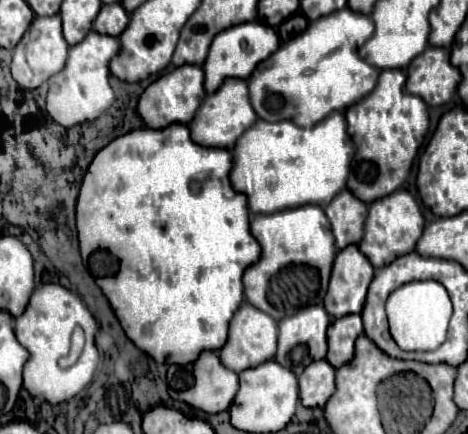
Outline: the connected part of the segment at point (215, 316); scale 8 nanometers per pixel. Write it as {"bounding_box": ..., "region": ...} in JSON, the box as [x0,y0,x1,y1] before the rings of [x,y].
{"bounding_box":[76,123,260,365],"region":[[[172,123],[172,125],[164,127],[164,129],[158,129],[158,131],[154,131],[154,129],[136,129],[136,131],[130,131],[130,133],[122,135],[122,137],[114,139],[110,145],[106,145],[102,151],[96,153],[94,161],[90,163],[90,167],[88,167],[88,171],[84,175],[84,181],[82,181],[82,187],[80,187],[80,197],[78,197],[78,207],[76,207],[76,225],[78,225],[80,251],[82,251],[82,255],[90,255],[96,249],[108,249],[110,253],[114,253],[120,259],[118,275],[96,280],[96,284],[100,287],[107,300],[110,301],[110,305],[112,305],[124,333],[128,335],[128,339],[158,363],[186,365],[186,363],[192,363],[194,359],[198,359],[198,357],[192,357],[192,355],[200,355],[202,351],[218,351],[218,349],[224,347],[226,333],[228,333],[228,323],[230,323],[234,311],[238,309],[238,305],[244,299],[242,283],[244,269],[250,267],[252,263],[256,263],[258,257],[260,257],[260,245],[250,235],[246,195],[240,193],[240,197],[238,197],[238,193],[232,189],[230,177],[228,177],[230,169],[232,169],[230,151],[196,145],[190,139],[190,131],[188,131],[186,125]]]}

